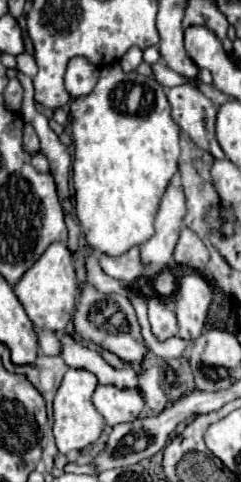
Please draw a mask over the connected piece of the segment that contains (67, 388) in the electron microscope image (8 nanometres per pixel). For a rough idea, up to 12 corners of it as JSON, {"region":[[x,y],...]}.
{"region":[[69,369],[53,399],[57,449],[95,443],[103,431],[93,407],[99,381]]}

